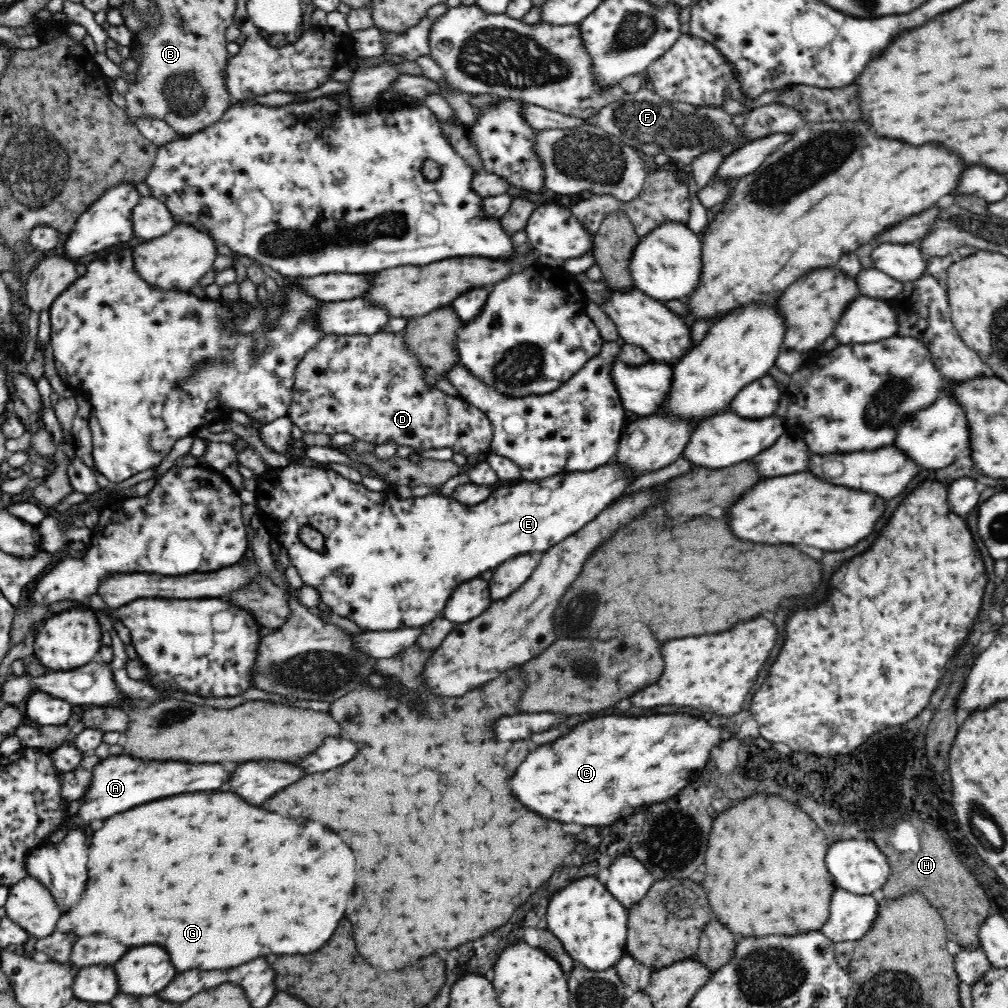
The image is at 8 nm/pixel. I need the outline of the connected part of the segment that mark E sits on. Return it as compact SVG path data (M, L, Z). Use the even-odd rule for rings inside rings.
M614 458L606 464L589 471L564 472L554 475L547 480L542 480L540 483L519 481L508 484L507 487L500 487L492 492L488 500L484 500L484 502L476 504L476 506L466 506L454 500L452 495L450 497L438 497L428 494L420 498L409 497L408 499L400 499L393 493L393 489L384 490L383 492L370 492L370 490L366 490L362 484L351 482L340 473L332 469L324 468L324 466L314 467L314 465L288 464L286 467L268 466L267 470L255 478L257 486L256 490L254 490L254 494L256 503L258 503L258 508L260 508L260 515L262 515L261 520L268 528L269 534L280 543L280 546L287 548L289 560L297 568L304 584L318 591L322 607L327 607L332 612L353 620L363 629L377 631L384 629L392 630L400 626L413 627L426 625L437 616L442 616L442 610L444 610L449 596L460 583L480 577L481 573L486 572L486 570L494 570L499 564L506 562L506 560L513 556L521 555L522 553L539 555L552 545L558 544L561 540L564 540L564 538L580 530L580 528L588 524L591 520L594 520L594 517L598 516L608 505L611 505L614 501L623 497L626 490L628 490L638 478L640 478L640 475L636 475L628 465L622 465L618 459ZM301 526L310 526L310 528L314 528L314 530L318 530L318 532L322 534L324 544L321 551L313 551L300 541L296 532Z

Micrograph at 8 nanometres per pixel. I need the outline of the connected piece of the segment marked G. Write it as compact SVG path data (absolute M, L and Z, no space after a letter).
M194 792L194 794L178 794L172 798L156 800L118 816L106 820L106 824L94 832L90 840L90 882L84 899L68 914L62 914L56 930L75 932L79 936L90 936L94 932L106 932L118 936L126 946L144 946L144 944L162 944L176 970L222 970L246 964L254 958L268 954L310 954L320 950L336 932L340 920L346 916L346 908L350 898L354 896L356 886L356 862L352 850L346 842L326 828L320 822L306 822L300 818L286 818L276 812L270 812L260 806L248 804L238 794L222 794L222 792Z

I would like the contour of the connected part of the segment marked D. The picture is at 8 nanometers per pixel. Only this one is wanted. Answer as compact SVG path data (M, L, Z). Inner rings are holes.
M377 332L374 334L355 334L355 335L337 335L326 334L325 338L320 342L319 346L310 350L304 359L300 360L295 370L295 383L293 386L293 399L287 414L287 417L293 422L293 426L300 428L303 433L311 432L312 434L351 434L358 442L370 442L376 447L380 444L395 444L396 446L409 446L414 450L432 450L432 448L450 448L453 454L461 454L467 458L478 456L482 459L488 454L489 444L492 440L492 425L489 423L488 417L478 408L472 406L459 395L450 395L440 390L434 384L426 381L426 374L433 374L437 381L441 375L434 373L430 368L422 367L418 355L414 353L404 340L404 332Z

